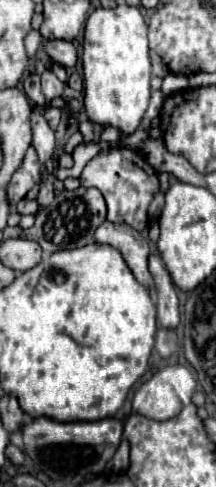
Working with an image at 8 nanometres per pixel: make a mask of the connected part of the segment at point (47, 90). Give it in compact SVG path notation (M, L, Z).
M44 70L42 72L42 92L44 92L46 100L58 98L64 92L64 84L56 78L56 74L52 70Z

